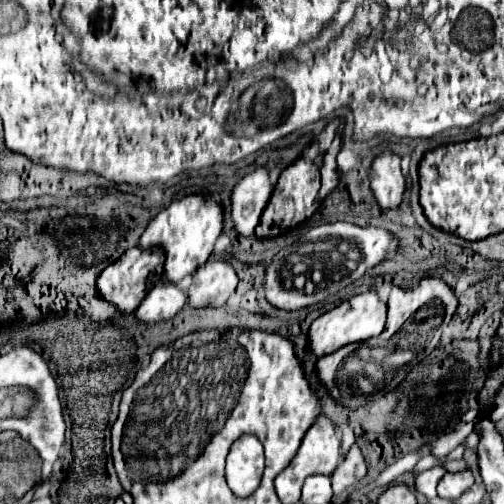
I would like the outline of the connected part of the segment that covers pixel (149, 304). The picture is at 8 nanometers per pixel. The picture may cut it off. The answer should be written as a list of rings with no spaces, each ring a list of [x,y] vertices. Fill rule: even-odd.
[[[157,281],[157,285],[149,291],[145,301],[135,311],[137,319],[145,323],[155,323],[161,319],[171,319],[185,303],[189,295],[177,283],[171,281]]]

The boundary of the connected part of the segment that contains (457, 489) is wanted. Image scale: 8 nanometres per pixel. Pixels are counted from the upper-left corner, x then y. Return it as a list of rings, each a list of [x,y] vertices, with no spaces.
[[[471,469],[459,471],[459,473],[445,473],[437,485],[437,493],[443,499],[459,499],[471,485],[473,485]]]

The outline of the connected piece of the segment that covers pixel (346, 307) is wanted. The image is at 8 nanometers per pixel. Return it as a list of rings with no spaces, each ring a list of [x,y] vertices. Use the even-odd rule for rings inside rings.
[[[369,289],[361,295],[355,295],[347,301],[343,301],[339,307],[327,311],[325,315],[321,315],[319,319],[313,321],[313,325],[309,329],[309,351],[315,357],[323,357],[323,355],[339,349],[347,343],[365,341],[369,337],[375,337],[383,331],[385,317],[387,317],[387,303],[379,299],[375,289]]]

